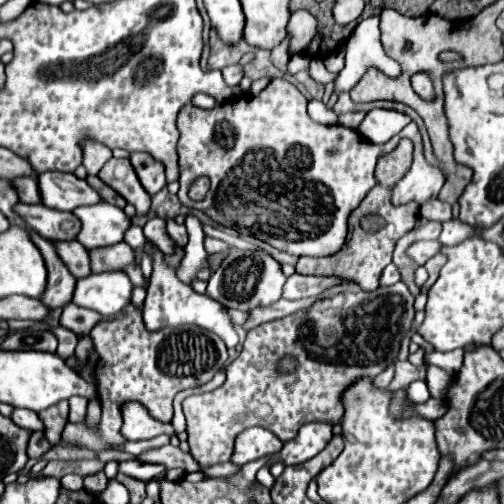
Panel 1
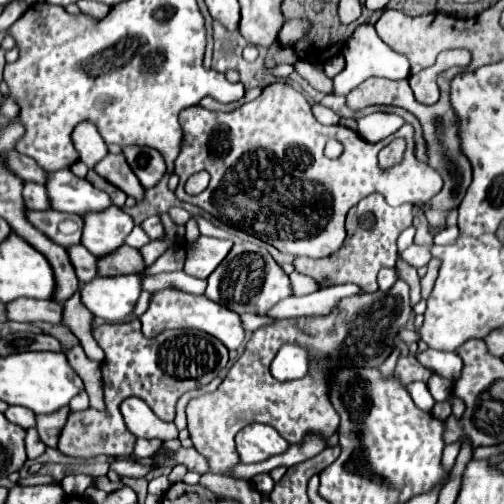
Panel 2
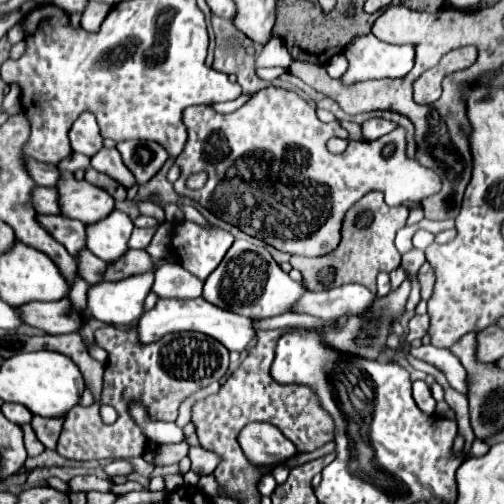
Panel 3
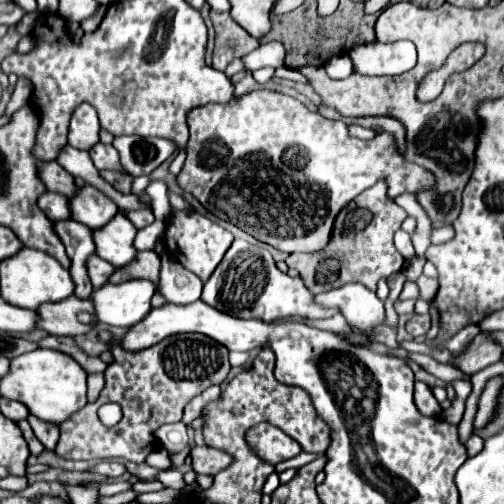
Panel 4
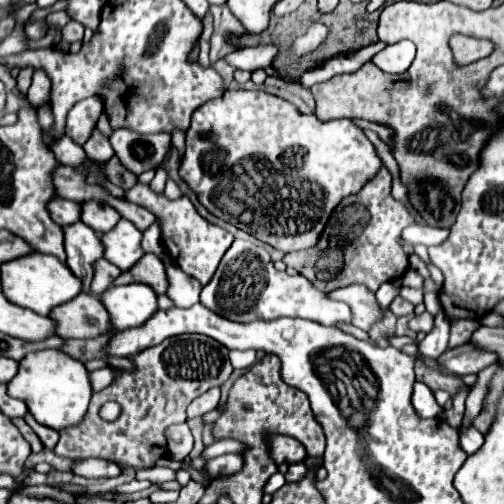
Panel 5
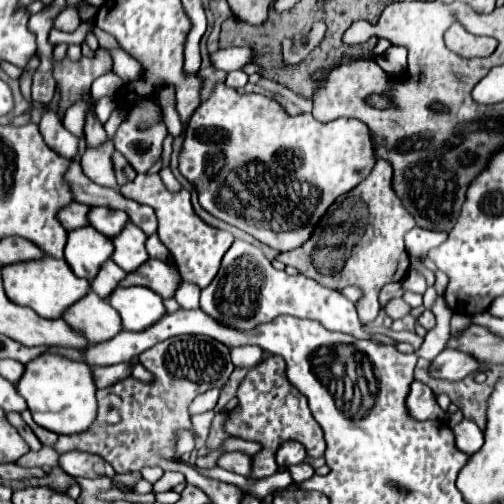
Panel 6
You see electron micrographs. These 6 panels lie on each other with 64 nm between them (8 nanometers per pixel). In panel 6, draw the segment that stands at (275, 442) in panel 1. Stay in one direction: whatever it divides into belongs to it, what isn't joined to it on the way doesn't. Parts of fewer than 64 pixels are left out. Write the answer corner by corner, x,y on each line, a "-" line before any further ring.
284,442
276,452
276,464
280,468
290,468
294,464
300,464
304,462
304,458
306,458
306,450
300,442

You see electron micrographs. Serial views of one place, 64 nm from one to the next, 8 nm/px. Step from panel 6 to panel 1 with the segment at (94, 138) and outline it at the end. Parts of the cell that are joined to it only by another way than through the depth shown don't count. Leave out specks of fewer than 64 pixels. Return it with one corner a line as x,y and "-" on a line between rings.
110,158
102,170
98,172
100,180
104,180
108,186
112,186
120,196
126,198
126,202
134,204
138,214
146,214
150,208
150,194
144,192
130,160
126,158

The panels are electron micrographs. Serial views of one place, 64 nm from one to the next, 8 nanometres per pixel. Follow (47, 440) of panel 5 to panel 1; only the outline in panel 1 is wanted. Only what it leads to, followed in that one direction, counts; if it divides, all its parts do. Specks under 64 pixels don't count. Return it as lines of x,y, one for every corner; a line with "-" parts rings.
60,402
54,408
48,408
46,412
38,414
44,422
44,438
54,446
60,442
60,434
68,422
68,402

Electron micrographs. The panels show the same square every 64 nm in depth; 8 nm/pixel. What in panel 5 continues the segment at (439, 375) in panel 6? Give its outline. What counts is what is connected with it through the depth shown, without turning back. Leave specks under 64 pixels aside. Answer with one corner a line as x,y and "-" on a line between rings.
472,344
448,348
444,354
438,356
438,364
442,364
448,372
466,376
466,374
478,374
482,368
496,362
496,354
486,350
476,350

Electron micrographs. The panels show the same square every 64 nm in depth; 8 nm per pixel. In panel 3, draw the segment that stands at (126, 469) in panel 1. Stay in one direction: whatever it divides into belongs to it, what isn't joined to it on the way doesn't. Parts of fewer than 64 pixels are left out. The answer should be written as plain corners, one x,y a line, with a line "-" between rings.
112,460
104,466
104,472
112,478
112,476
128,476
132,472
132,464
128,460

